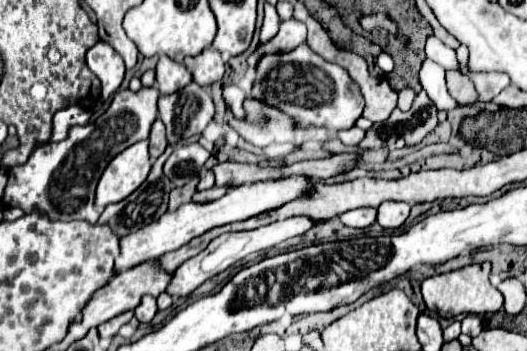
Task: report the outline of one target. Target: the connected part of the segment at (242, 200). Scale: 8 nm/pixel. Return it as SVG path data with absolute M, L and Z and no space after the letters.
M283 176L277 180L259 180L253 184L241 184L231 188L225 196L211 200L211 202L187 202L181 204L177 210L173 212L165 212L159 220L149 222L147 226L143 226L143 230L137 230L125 238L121 238L121 252L115 258L115 270L127 270L133 268L145 260L157 260L167 252L177 250L179 246L191 242L193 238L205 234L207 230L215 228L215 226L225 226L231 222L241 222L247 220L251 216L259 216L267 210L275 210L299 196L315 196L315 180L309 176Z

